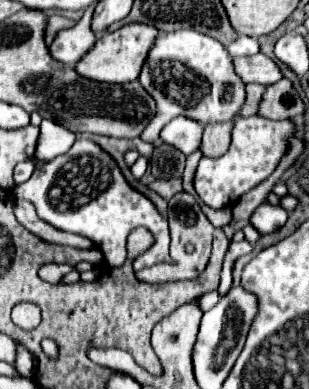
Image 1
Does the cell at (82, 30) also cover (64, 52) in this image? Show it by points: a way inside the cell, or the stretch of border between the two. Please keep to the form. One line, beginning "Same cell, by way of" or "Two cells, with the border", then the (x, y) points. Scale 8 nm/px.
Same cell, by way of (67, 43)

